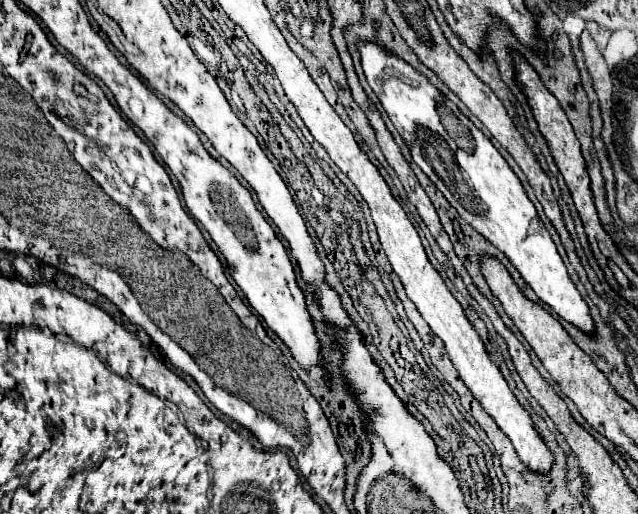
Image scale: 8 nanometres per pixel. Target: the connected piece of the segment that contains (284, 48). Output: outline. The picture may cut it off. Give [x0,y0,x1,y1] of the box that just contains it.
[241,19,553,473]

